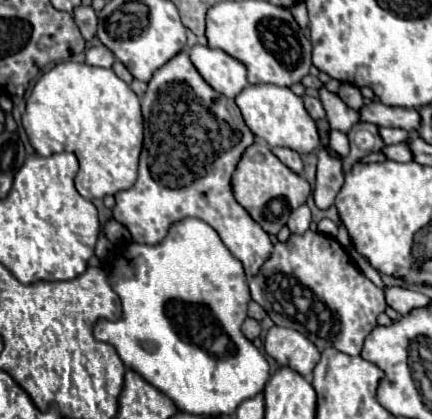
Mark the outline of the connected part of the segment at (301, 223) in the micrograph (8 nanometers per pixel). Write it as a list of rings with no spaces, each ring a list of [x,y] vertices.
[[[307,204],[295,208],[291,214],[289,214],[289,220],[287,220],[287,226],[293,234],[303,234],[311,224],[311,212],[307,208]]]

